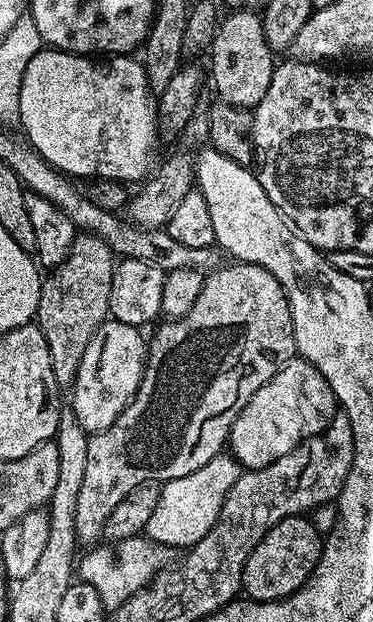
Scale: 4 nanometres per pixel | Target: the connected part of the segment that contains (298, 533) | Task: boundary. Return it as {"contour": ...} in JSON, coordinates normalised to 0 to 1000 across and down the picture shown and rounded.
{"contour":[[[826,830],[772,831],[748,834],[716,860],[673,886],[646,920],[646,945],[654,958],[670,966],[745,966],[777,960],[850,910],[861,897],[866,859],[842,846]]]}

